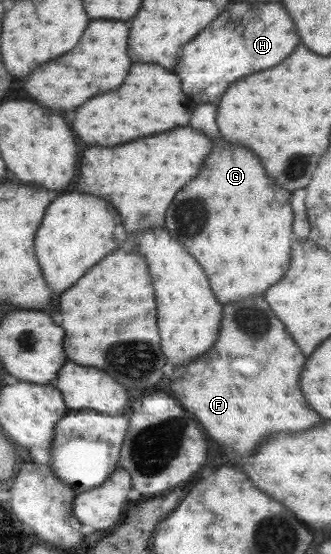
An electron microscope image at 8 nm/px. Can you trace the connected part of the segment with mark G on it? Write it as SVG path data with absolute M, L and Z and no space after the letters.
M214 142L214 154L210 154L210 158L206 158L206 166L202 168L202 174L198 174L198 178L194 178L194 182L190 182L190 186L186 186L186 190L182 190L182 194L178 194L178 198L174 198L174 206L170 206L170 214L166 214L166 228L170 230L170 234L174 234L174 238L178 238L178 242L182 242L182 246L186 246L186 250L190 250L190 254L194 254L194 258L198 258L198 262L202 262L202 266L206 266L205 273L212 284L213 293L219 300L222 300L223 306L224 302L230 304L230 302L238 302L238 300L244 300L244 298L258 296L258 294L266 292L290 268L290 264L288 264L290 262L290 246L292 246L292 238L290 238L292 236L290 192L286 192L284 188L274 184L266 176L260 158L254 152L250 152L248 148L244 148L244 146L236 146L236 144L230 144L230 142Z

